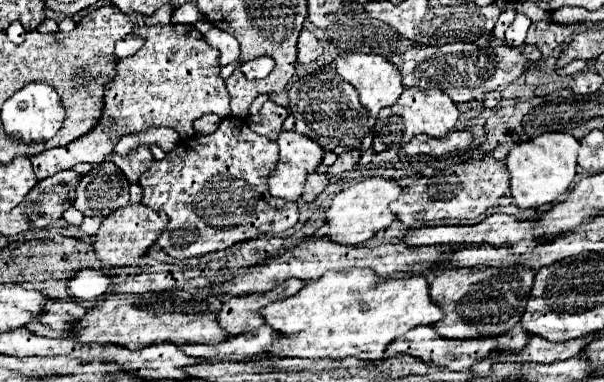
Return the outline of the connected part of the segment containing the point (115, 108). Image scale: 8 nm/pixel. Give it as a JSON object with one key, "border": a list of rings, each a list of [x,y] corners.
{"border":[[[142,25],[134,27],[132,35],[142,37],[144,45],[132,57],[116,63],[114,79],[104,85],[104,109],[98,123],[76,141],[30,157],[38,181],[72,169],[82,161],[92,165],[106,161],[124,135],[140,133],[150,127],[170,127],[184,139],[196,135],[194,121],[202,115],[216,113],[222,119],[230,115],[230,97],[218,75],[218,51],[204,41],[194,25]]]}

